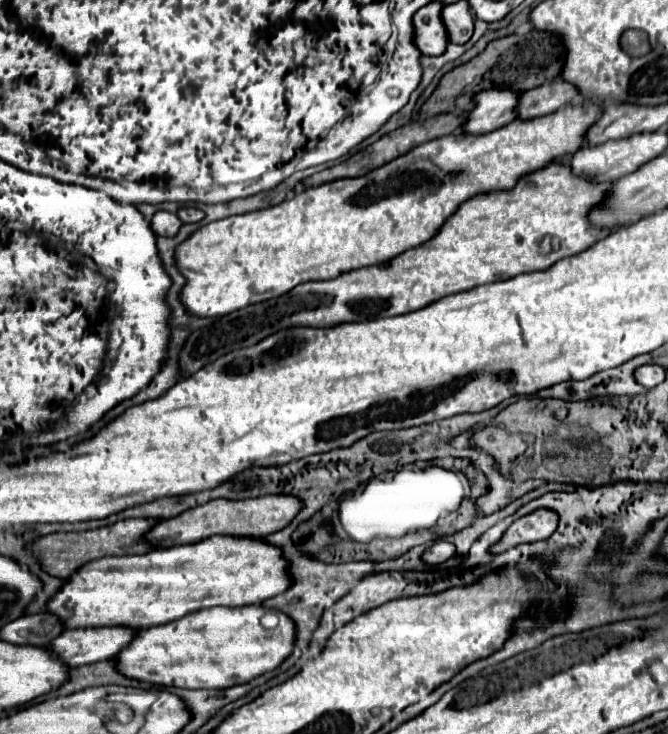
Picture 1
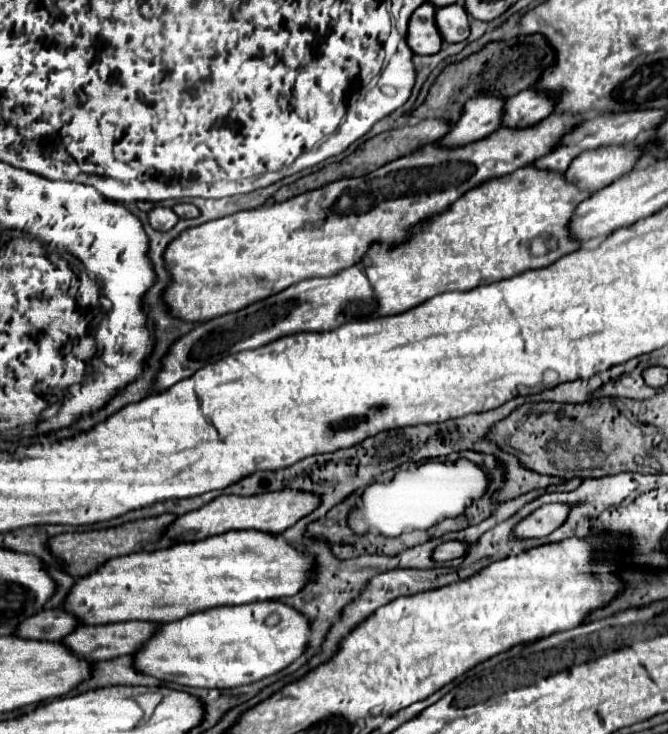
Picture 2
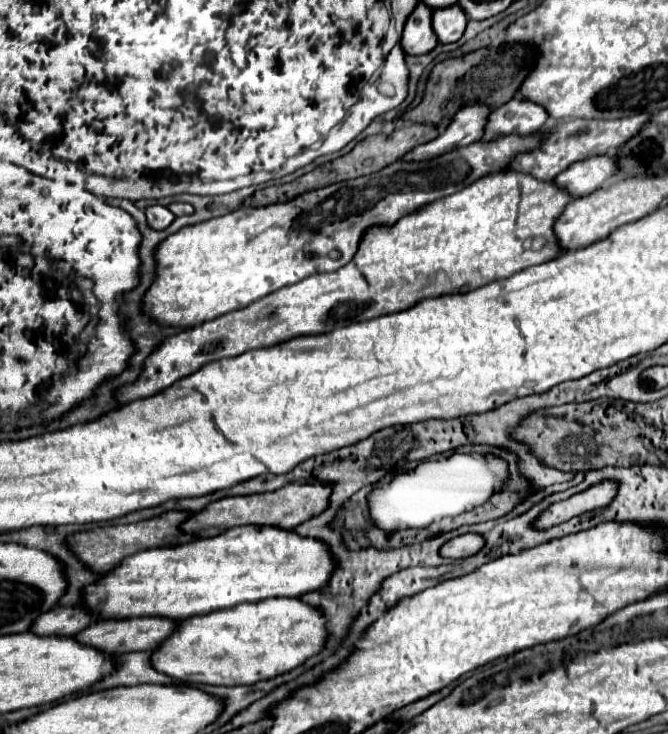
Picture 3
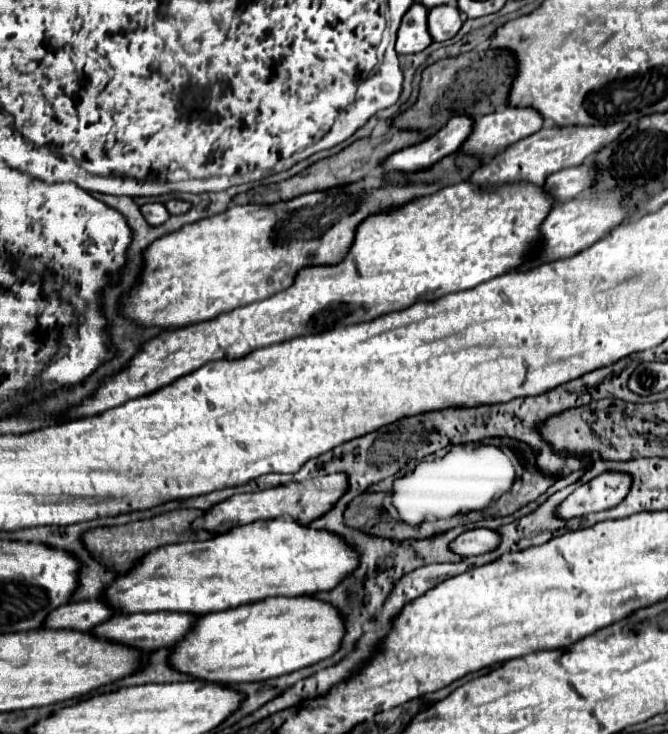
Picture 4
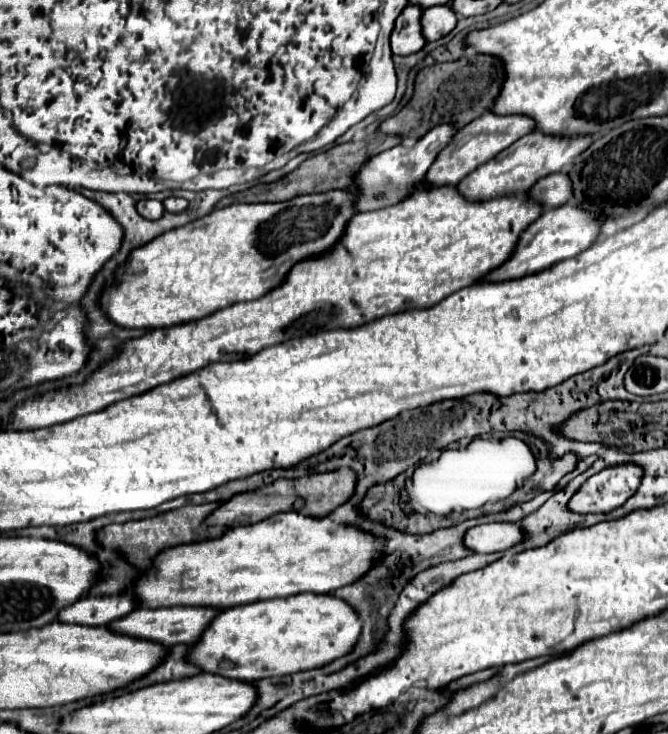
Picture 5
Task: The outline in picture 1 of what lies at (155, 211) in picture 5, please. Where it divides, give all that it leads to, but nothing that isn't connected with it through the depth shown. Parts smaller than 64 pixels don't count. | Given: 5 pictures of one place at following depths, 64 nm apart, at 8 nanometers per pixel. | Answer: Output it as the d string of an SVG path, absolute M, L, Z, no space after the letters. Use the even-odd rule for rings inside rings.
M156 212L152 218L152 230L158 236L176 236L180 226L182 226L180 218L170 212Z

